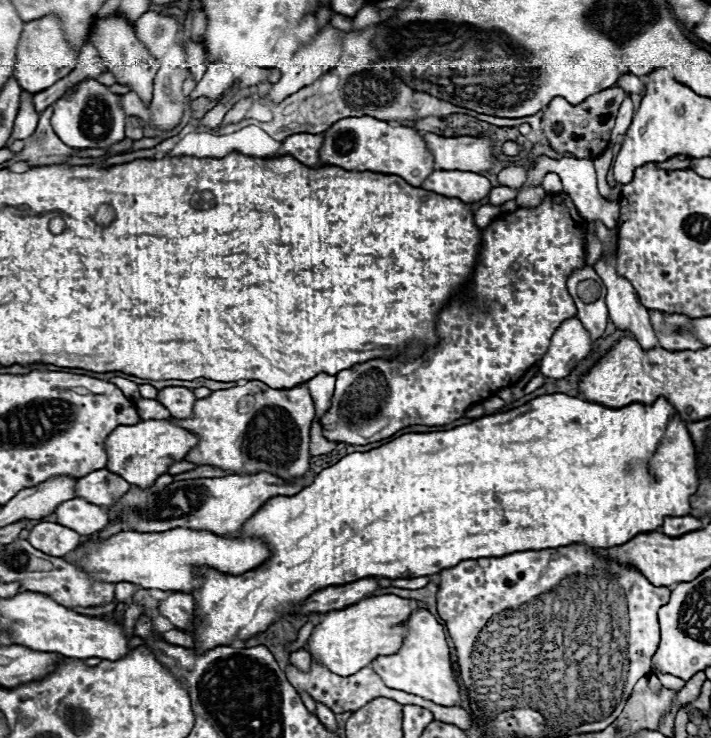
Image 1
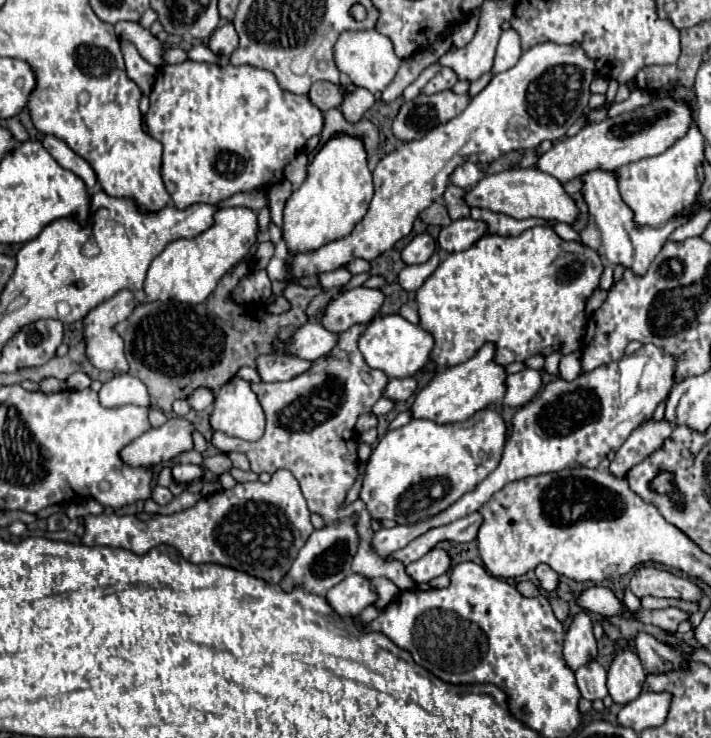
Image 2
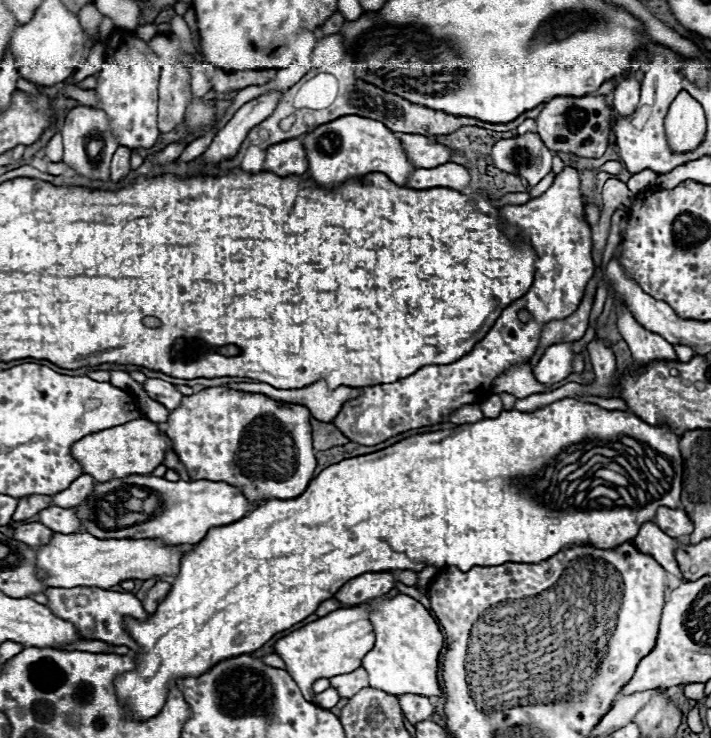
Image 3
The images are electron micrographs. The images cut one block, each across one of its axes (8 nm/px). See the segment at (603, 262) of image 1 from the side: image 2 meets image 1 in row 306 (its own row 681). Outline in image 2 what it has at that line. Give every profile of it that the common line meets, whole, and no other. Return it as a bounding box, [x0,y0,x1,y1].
[608,650,646,706]

